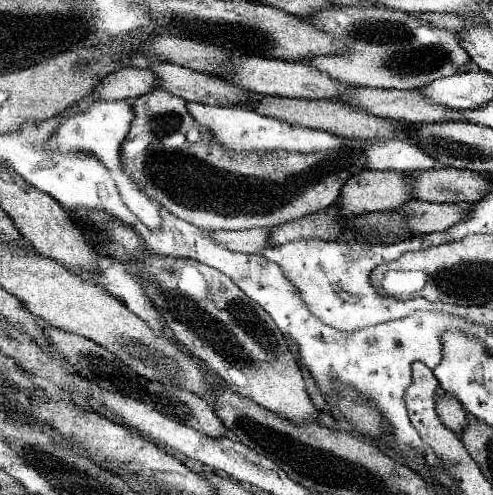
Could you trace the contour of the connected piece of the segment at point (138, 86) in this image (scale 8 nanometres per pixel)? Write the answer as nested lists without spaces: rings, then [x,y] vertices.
[[[122,68],[106,76],[106,82],[94,92],[94,100],[136,100],[158,86],[158,78],[150,68]]]

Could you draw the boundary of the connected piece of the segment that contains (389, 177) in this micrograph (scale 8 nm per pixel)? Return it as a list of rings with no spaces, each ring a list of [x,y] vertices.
[[[362,170],[360,174],[354,174],[350,182],[342,188],[342,194],[338,198],[338,206],[344,216],[356,216],[364,212],[384,212],[384,210],[398,210],[406,202],[412,200],[412,180],[408,172],[400,170]]]

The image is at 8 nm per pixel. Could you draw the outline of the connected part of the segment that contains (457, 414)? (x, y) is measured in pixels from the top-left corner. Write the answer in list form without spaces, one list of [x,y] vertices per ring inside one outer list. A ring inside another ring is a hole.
[[[438,394],[436,396],[436,412],[438,418],[450,428],[454,434],[460,434],[462,428],[466,426],[466,412],[462,404],[452,396],[452,394]]]

